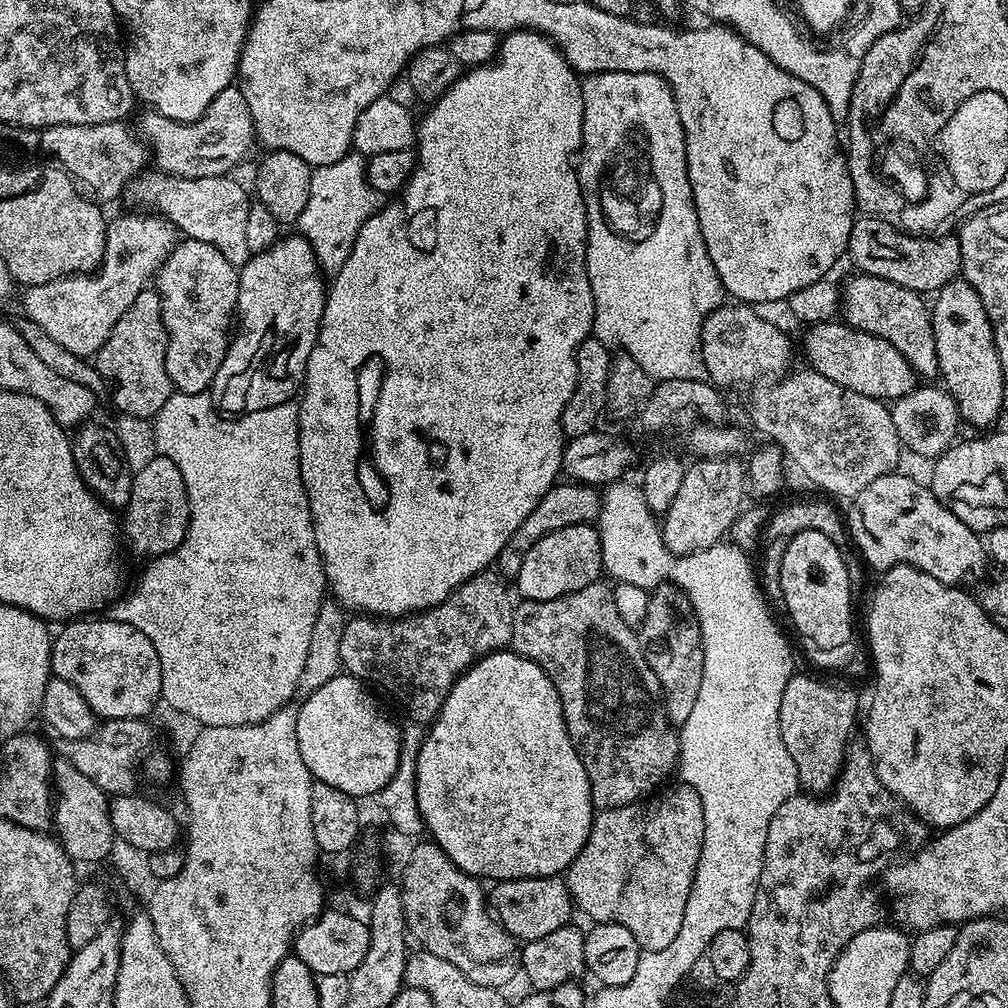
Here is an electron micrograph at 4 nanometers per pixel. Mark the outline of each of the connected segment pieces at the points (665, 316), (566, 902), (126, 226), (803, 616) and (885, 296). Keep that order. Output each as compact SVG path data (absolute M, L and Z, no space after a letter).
M597 72L589 75L587 79L580 85L582 102L582 138L580 139L580 150L578 153L578 163L575 165L576 177L580 179L580 182L586 182L586 178L594 178L594 168L598 159L598 150L603 149L606 144L604 136L604 128L615 129L617 125L625 124L626 122L638 122L644 125L648 136L652 139L652 161L655 164L657 170L667 170L668 172L678 172L678 202L682 202L682 196L686 192L686 202L688 202L688 208L686 208L686 214L688 214L688 220L686 220L686 230L678 228L678 226L684 226L684 220L682 224L678 222L680 218L684 218L684 206L678 206L676 208L676 214L674 214L674 208L668 210L668 214L664 214L664 218L660 222L660 234L656 234L658 238L652 238L645 244L640 244L639 247L628 248L628 256L620 256L620 258L614 258L616 262L606 262L608 266L598 266L598 262L594 262L594 258L586 258L588 262L588 281L592 287L592 297L594 298L594 306L596 307L596 313L592 315L592 332L597 340L607 344L609 346L615 346L615 344L621 344L623 355L629 356L638 362L638 366L642 366L642 370L646 370L646 374L652 377L653 381L659 382L661 380L673 380L674 378L682 378L683 380L702 380L705 379L705 370L703 364L703 358L700 356L700 330L704 324L704 320L709 314L721 307L722 301L725 299L726 293L722 282L718 278L718 270L714 270L714 262L710 262L710 254L706 250L706 242L702 238L702 230L698 226L698 210L694 206L694 194L690 190L690 184L688 183L688 167L686 166L686 148L684 146L684 131L680 125L680 119L678 118L678 110L676 109L676 103L672 97L671 90L668 89L668 83L664 81L661 76L654 74L653 72Z
M563 875L497 880L491 888L491 911L501 927L517 941L527 942L534 938L542 938L542 934L550 934L573 919L572 895L568 889L567 879Z
M140 210L129 213L129 216L107 221L104 257L95 272L64 276L61 280L33 284L23 289L23 315L46 330L58 346L66 346L70 354L95 357L118 318L126 312L130 302L134 302L134 298L149 287L150 281L178 243L176 229L163 216L145 214Z
M804 530L797 536L790 537L789 545L786 546L786 552L782 557L779 599L784 602L784 608L788 611L788 616L799 631L799 635L812 639L818 645L840 644L844 636L854 636L852 626L854 595L851 592L849 575L846 574L844 557L845 553L817 530Z
M855 274L842 284L843 323L863 332L886 338L910 362L917 377L939 377L938 350L934 346L934 330L929 305L919 292L898 286L886 278Z

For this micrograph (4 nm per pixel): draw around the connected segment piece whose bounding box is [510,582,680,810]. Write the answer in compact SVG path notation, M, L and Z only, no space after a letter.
M597 582L582 586L582 590L574 590L562 598L521 599L512 610L510 648L522 658L530 658L530 662L542 666L550 682L554 682L566 730L582 758L582 766L586 766L593 809L634 803L659 789L664 776L671 772L673 775L680 759L680 741L663 707L659 703L652 704L652 696L661 695L660 685L646 662L637 633L618 615L609 585Z

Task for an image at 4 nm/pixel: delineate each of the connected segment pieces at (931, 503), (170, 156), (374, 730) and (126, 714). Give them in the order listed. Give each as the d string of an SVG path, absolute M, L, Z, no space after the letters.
M894 471L887 476L874 478L870 486L858 490L858 494L851 497L849 504L852 505L846 511L847 534L851 543L856 543L855 551L860 560L869 569L880 568L879 570L893 568L895 564L909 564L930 574L930 578L938 578L938 582L953 586L963 585L967 576L980 575L984 570L984 563L989 563L990 560L985 541L973 528L966 526L966 522L950 514L950 510L946 510L946 506L942 506L938 498L934 498L927 483L919 484L912 476L900 475L899 471Z
M236 86L223 88L210 102L208 109L188 124L144 110L134 128L140 139L154 153L155 167L159 171L182 178L229 175L233 171L231 168L238 167L247 158L252 144L257 143L246 98L242 98L239 87Z
M341 674L330 678L330 682L318 686L313 692L307 693L303 697L304 705L299 705L296 713L298 750L302 754L302 762L306 762L310 770L313 781L334 786L334 790L342 790L353 798L375 797L395 776L399 764L401 729L398 724L387 720L380 713L380 708L371 694L373 695L363 680Z
M76 618L65 623L52 641L52 670L55 679L70 682L82 698L104 720L147 717L161 699L162 670L154 642L126 622L111 618Z

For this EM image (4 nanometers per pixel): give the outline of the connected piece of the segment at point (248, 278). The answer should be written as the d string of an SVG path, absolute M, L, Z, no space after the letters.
M299 234L287 236L271 244L265 252L249 255L247 262L239 269L235 311L238 323L228 353L222 358L222 366L218 366L218 374L214 374L210 389L216 411L232 418L289 403L301 391L306 362L318 338L326 299L326 280L310 242Z

